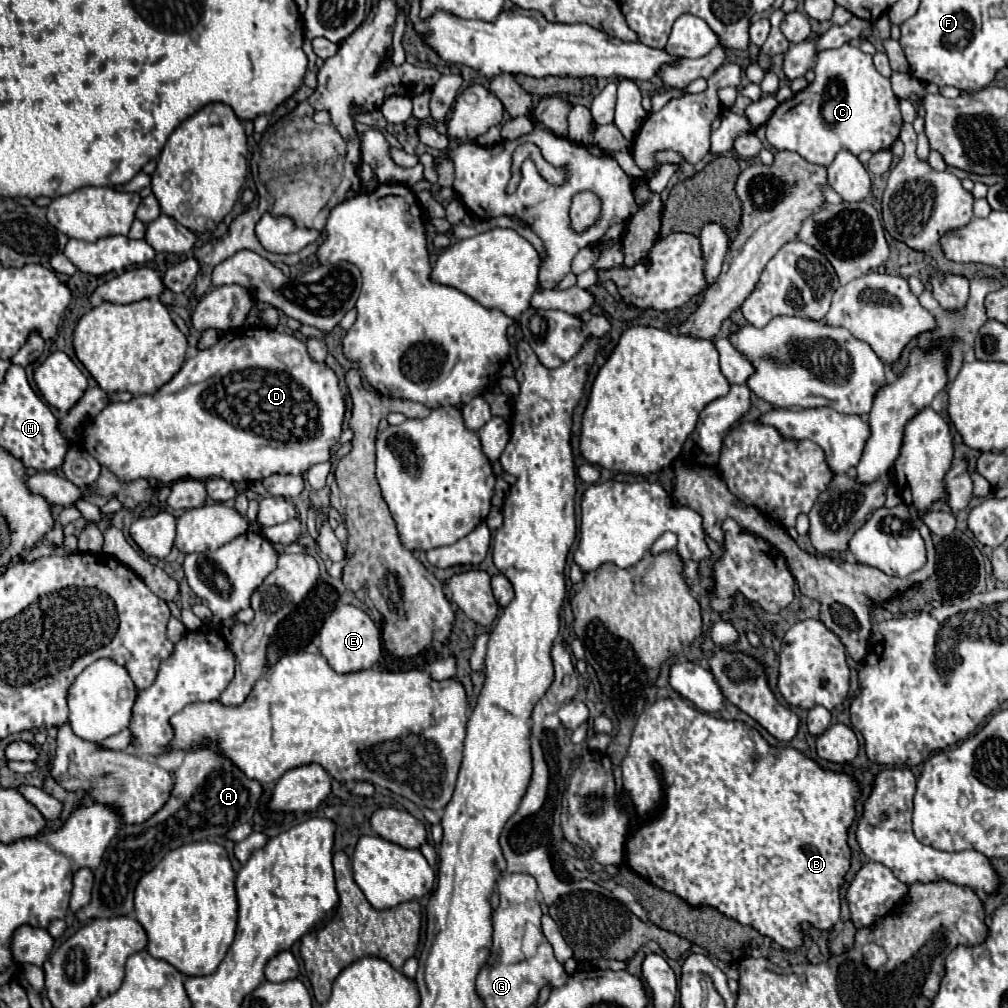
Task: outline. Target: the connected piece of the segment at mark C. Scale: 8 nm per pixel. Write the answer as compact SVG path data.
M841 46L835 50L823 50L817 54L817 66L815 66L815 80L801 92L795 94L795 100L787 100L779 104L773 112L773 116L767 122L767 140L777 150L789 150L797 152L811 164L829 166L831 160L835 160L839 150L849 150L851 154L861 152L881 152L891 150L891 146L897 142L903 118L899 110L899 100L891 90L889 78L881 76L875 66L871 54L861 52L853 46Z

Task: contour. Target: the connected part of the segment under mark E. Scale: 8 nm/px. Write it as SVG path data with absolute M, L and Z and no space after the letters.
M341 604L339 608L335 608L327 620L321 626L319 632L319 650L325 656L325 660L329 662L329 666L339 672L357 672L357 670L367 670L373 664L379 662L383 648L381 648L381 632L375 626L375 622L357 606L353 604Z

